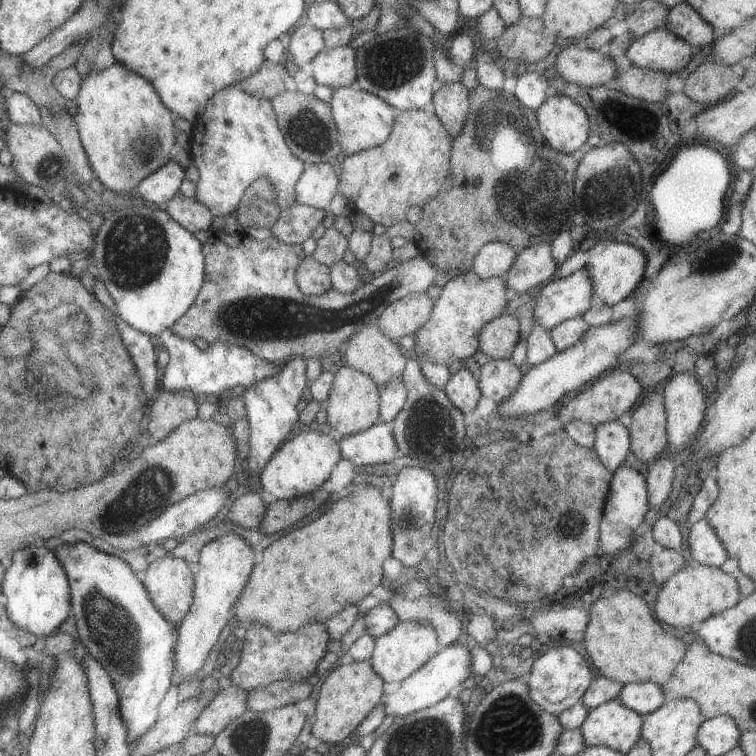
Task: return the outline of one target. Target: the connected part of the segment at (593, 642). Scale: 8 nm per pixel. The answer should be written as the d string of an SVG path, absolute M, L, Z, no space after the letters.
M625 589L598 598L592 604L590 624L586 632L582 633L582 643L600 675L623 686L649 681L661 688L673 675L686 652L686 644L664 630L648 605L640 596Z

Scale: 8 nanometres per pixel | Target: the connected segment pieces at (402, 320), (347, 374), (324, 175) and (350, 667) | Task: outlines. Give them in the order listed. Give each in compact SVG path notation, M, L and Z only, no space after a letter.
M426 292L410 294L396 300L382 312L376 325L381 334L394 343L407 335L414 335L430 319L434 301Z
M341 363L324 406L324 410L327 412L326 424L332 431L331 435L336 440L346 438L346 436L354 436L358 432L364 432L364 430L379 423L380 392L381 388L378 388L378 384L374 380L370 380L370 376L356 372L356 370Z
M317 163L306 166L295 185L295 200L302 205L328 210L338 193L339 179L332 163Z
M352 661L334 668L318 692L311 729L314 742L324 742L338 748L349 741L354 730L382 703L385 684L368 661Z

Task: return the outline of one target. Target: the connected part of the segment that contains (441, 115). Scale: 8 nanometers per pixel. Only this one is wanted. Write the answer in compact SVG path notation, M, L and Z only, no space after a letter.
M460 82L437 86L428 108L454 140L462 131L469 114L470 91Z

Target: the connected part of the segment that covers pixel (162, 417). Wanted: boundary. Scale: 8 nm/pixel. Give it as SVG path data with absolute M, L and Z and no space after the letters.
M160 389L154 396L154 402L150 404L150 408L146 409L145 420L148 422L148 426L144 430L150 433L151 444L160 442L170 435L180 424L197 418L198 402L194 400L192 395L178 393L178 392L167 392Z

